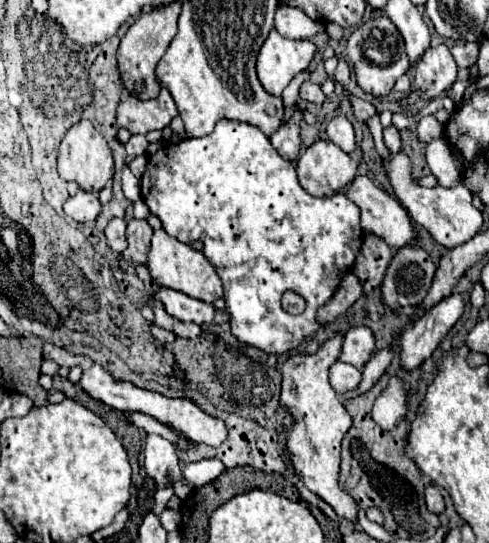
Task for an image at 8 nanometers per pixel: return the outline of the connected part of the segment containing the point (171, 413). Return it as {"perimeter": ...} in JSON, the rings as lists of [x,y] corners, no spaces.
{"perimeter":[[[90,365],[88,369],[84,369],[84,373],[82,373],[82,377],[80,377],[80,381],[76,385],[80,385],[80,389],[86,391],[92,399],[98,399],[98,401],[106,403],[112,409],[118,409],[118,411],[124,411],[124,413],[142,411],[146,415],[152,415],[154,419],[174,427],[176,431],[180,431],[184,437],[188,437],[194,443],[220,445],[226,439],[226,425],[222,425],[222,421],[206,415],[190,399],[168,399],[168,397],[164,397],[160,393],[140,389],[140,387],[128,383],[128,381],[114,381],[112,375],[104,367],[100,367],[100,365]]]}

